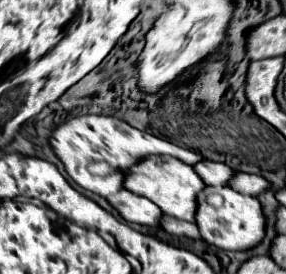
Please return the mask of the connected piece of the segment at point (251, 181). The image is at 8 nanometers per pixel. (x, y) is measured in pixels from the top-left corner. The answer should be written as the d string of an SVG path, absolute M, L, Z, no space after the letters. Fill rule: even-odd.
M233 172L233 176L229 178L227 182L229 188L237 190L237 192L243 192L243 194L251 194L251 196L257 196L261 194L263 190L267 190L267 182L263 178L257 178L255 174L243 174L243 172Z

